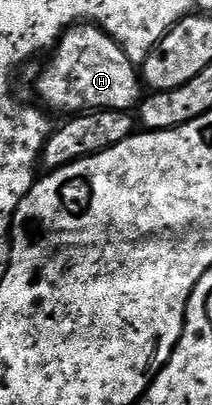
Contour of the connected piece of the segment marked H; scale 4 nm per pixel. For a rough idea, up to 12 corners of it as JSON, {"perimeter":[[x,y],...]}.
{"perimeter":[[93,23],[62,34],[38,77],[47,110],[130,111],[139,66]]}

